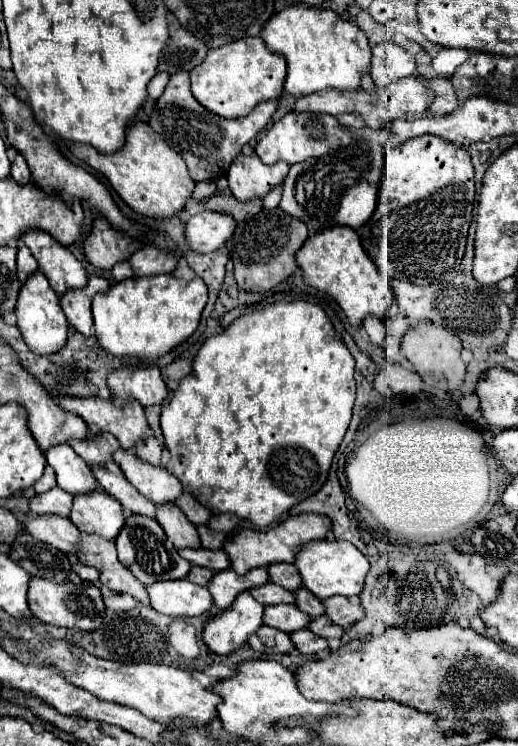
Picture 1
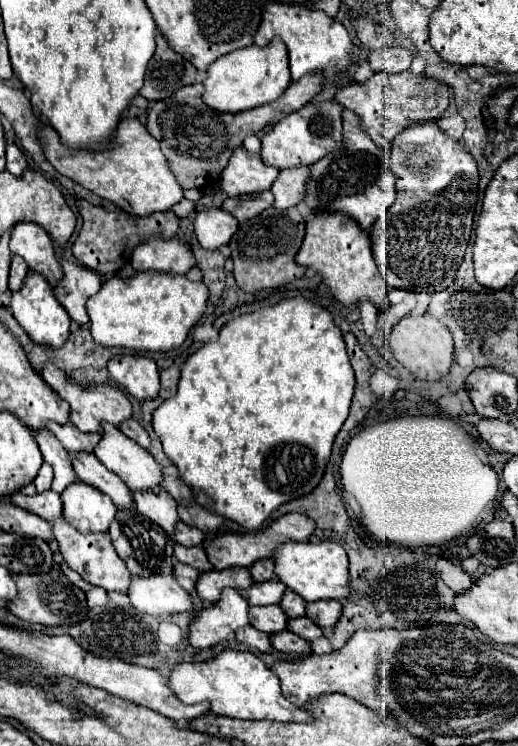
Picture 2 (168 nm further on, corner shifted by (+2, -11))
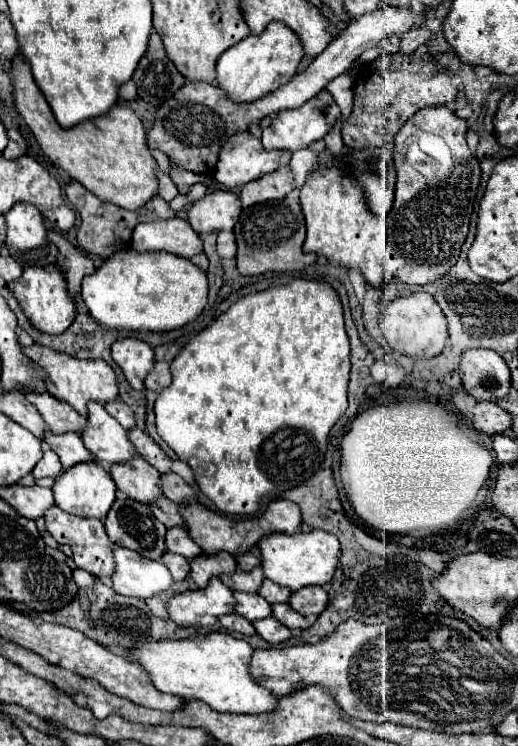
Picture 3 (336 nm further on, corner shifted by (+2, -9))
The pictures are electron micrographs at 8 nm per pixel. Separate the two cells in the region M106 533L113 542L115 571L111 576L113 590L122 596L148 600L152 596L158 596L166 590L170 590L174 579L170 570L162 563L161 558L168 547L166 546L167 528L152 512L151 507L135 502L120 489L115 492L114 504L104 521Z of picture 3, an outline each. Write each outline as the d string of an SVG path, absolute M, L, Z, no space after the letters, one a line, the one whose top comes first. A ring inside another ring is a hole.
M120 489L115 492L115 501L106 516L104 527L113 545L133 550L134 553L138 553L144 558L161 560L163 554L168 551L166 546L167 528L155 516L151 507L146 507L145 504L128 498L128 495L124 494Z
M113 545L112 551L116 564L111 580L116 593L148 600L172 588L174 579L161 560L144 558L118 545Z

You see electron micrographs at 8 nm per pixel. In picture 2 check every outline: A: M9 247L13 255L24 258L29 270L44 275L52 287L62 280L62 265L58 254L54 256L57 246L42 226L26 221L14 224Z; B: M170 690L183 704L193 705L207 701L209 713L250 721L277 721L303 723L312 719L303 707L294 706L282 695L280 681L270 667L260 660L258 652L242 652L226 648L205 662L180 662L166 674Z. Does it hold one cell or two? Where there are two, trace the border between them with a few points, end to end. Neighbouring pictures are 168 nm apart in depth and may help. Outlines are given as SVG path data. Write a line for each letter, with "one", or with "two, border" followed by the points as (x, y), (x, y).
A: one
B: one

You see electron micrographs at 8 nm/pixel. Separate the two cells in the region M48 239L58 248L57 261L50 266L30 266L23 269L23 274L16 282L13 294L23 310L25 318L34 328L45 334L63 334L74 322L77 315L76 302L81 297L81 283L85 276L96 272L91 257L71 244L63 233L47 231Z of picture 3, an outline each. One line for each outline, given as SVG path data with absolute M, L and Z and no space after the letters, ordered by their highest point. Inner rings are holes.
M47 231L48 239L58 248L57 261L55 265L62 271L67 285L67 293L73 301L81 297L81 283L85 276L96 272L91 257L71 244L63 233L59 231Z
M57 265L30 266L23 269L22 276L14 286L13 294L25 318L34 325L34 328L45 334L63 334L77 315L76 302L67 293L66 281Z

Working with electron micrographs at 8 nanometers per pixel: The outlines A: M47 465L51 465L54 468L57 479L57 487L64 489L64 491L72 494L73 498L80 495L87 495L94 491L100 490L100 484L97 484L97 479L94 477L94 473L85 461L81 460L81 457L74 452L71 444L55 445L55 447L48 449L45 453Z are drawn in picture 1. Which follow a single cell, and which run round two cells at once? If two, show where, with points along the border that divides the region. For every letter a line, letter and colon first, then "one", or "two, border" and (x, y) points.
A: one

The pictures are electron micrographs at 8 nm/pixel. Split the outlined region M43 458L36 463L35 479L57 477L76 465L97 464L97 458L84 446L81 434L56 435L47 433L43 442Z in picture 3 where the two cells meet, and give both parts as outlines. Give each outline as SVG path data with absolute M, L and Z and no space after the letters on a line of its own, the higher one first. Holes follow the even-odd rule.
M47 433L43 446L54 450L65 470L76 465L97 464L97 458L84 446L81 434L67 433L56 435Z
M42 446L43 449L43 458L36 463L34 466L34 470L32 470L32 474L35 479L42 479L46 477L57 477L64 472L64 468L60 463L60 459L58 454L51 450L51 448L47 448Z

